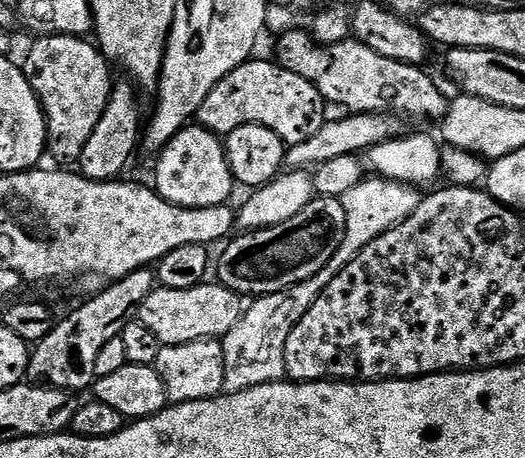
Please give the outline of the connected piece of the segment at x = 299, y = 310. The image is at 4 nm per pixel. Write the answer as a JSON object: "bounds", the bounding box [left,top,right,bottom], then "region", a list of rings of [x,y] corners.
{"bounds":[223,177,421,391],"region":[[[367,177],[362,183],[353,185],[349,193],[345,193],[341,198],[345,211],[345,237],[341,237],[341,247],[333,257],[329,257],[329,265],[323,266],[318,273],[313,273],[309,281],[301,281],[301,285],[293,285],[281,293],[269,293],[260,295],[254,300],[255,303],[246,308],[243,316],[229,329],[229,333],[223,336],[223,352],[225,353],[225,381],[223,391],[244,391],[257,385],[266,383],[278,383],[286,376],[285,369],[285,341],[289,341],[289,333],[309,313],[313,301],[321,297],[323,290],[369,245],[369,241],[377,241],[381,233],[393,229],[413,209],[417,209],[421,198],[420,192],[412,184],[398,183],[392,179],[382,177]]]}

